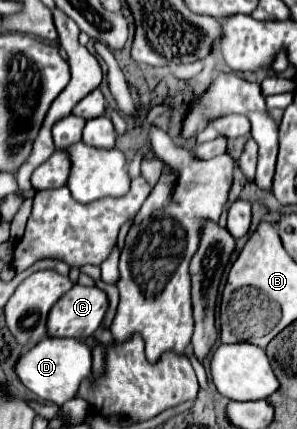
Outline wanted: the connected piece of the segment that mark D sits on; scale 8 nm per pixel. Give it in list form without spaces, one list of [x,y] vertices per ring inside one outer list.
[[[45,337],[39,345],[29,349],[17,363],[17,375],[27,389],[31,389],[41,401],[63,405],[77,397],[81,383],[91,375],[93,353],[83,339],[59,339]]]

